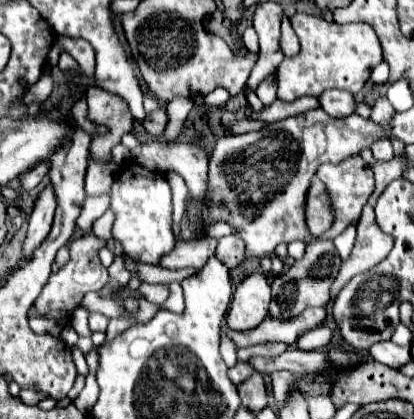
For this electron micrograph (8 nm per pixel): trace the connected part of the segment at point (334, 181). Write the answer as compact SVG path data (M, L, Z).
M352 156L352 158L348 158L348 160L344 160L344 162L340 162L340 164L324 164L324 166L320 166L318 168L318 172L316 172L316 176L324 182L324 186L326 186L326 194L328 194L328 198L330 198L330 210L332 210L332 216L334 216L334 220L332 220L332 226L326 230L326 232L322 232L320 236L314 236L312 238L312 242L316 242L316 240L334 240L338 234L342 234L348 226L352 226L352 224L356 224L358 220L360 220L360 214L362 214L362 208L364 208L364 204L368 202L368 198L370 198L370 194L372 194L372 188L374 188L374 172L372 172L372 168L360 158L360 156Z

